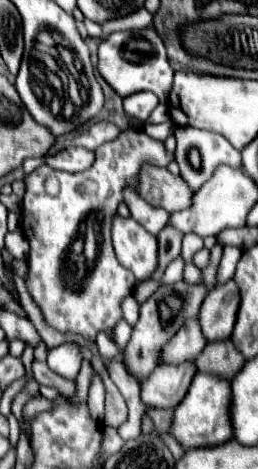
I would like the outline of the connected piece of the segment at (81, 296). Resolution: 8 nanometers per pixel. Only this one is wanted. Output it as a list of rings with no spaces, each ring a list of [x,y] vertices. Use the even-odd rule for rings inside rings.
[[[133,129],[119,133],[117,139],[99,147],[95,155],[97,159],[93,167],[83,173],[67,173],[41,165],[25,175],[27,191],[23,197],[23,213],[27,221],[21,221],[21,231],[31,245],[25,285],[33,301],[39,305],[45,323],[59,333],[75,333],[91,343],[95,343],[99,331],[113,329],[117,321],[123,319],[121,301],[131,295],[137,285],[133,273],[117,261],[111,247],[111,217],[123,201],[121,189],[125,185],[137,187],[137,173],[143,163],[167,167],[173,161],[173,153],[165,149],[163,141]],[[83,223],[93,223],[97,259],[89,273],[75,275],[65,271],[65,261],[71,243],[81,235]]]

